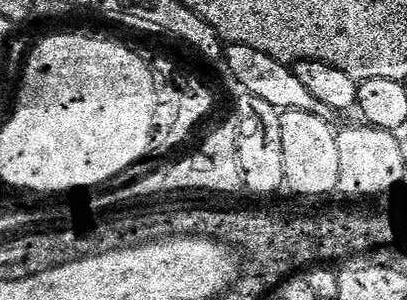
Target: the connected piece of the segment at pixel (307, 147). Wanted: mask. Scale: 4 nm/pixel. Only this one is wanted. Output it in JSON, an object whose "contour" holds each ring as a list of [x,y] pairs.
{"contour":[[[285,112],[281,115],[281,150],[285,157],[284,185],[299,196],[327,196],[339,187],[341,161],[337,151],[337,128],[330,124],[327,116],[308,112]]]}

